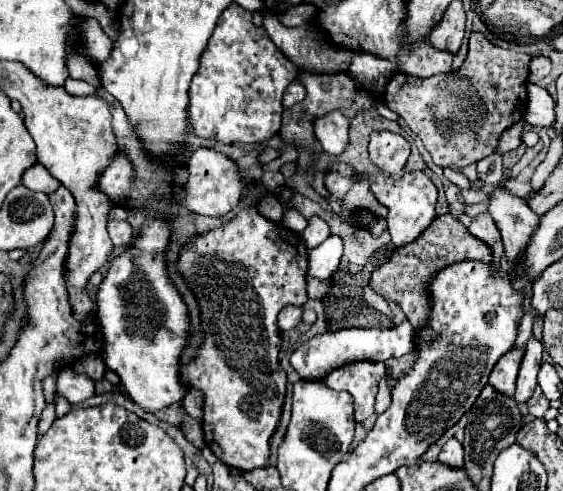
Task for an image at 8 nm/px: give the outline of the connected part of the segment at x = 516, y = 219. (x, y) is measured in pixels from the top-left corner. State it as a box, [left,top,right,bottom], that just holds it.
[488,186,540,266]

